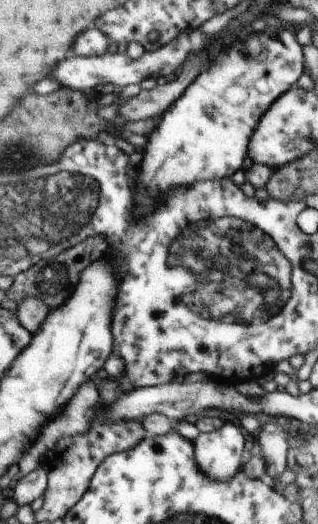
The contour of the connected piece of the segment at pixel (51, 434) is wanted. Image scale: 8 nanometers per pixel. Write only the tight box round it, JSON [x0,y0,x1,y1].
[17,381,99,479]

